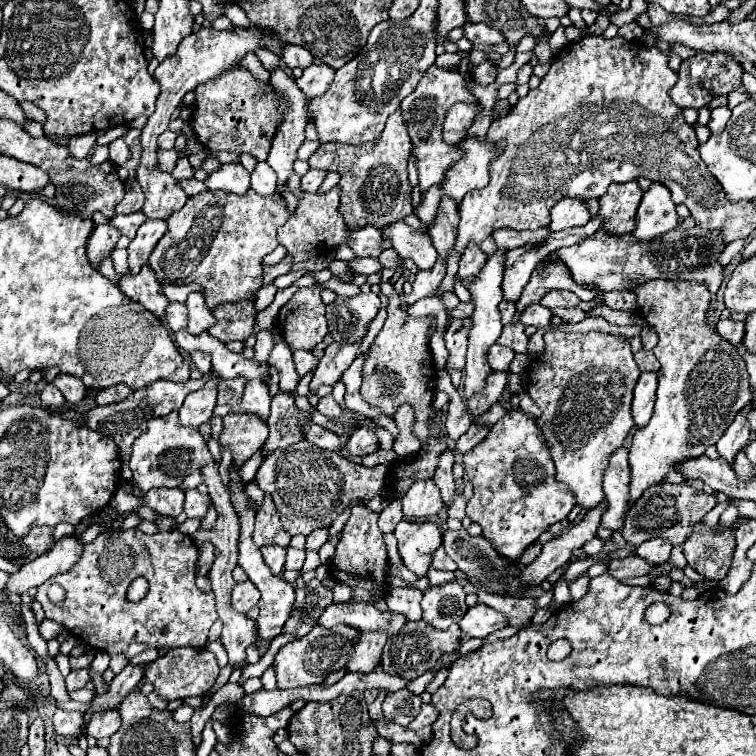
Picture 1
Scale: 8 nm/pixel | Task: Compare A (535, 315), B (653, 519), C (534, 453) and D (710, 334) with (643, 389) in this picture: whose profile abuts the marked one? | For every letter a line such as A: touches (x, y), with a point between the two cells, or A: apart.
A: apart
B: apart
C: apart
D: touches (654, 402)

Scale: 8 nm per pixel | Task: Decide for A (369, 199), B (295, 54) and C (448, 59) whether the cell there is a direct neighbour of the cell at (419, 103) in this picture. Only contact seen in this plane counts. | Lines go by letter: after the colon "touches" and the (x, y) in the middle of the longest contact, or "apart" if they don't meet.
A: touches (406, 128)
B: apart
C: touches (444, 68)

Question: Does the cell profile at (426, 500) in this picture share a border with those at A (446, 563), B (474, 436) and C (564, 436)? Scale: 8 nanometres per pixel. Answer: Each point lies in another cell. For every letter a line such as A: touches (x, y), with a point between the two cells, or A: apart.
A: apart
B: apart
C: apart

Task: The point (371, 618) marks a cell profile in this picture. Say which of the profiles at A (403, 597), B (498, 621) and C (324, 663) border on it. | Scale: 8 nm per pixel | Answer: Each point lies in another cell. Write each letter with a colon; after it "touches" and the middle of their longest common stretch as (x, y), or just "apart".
A: touches (397, 615)
B: apart
C: touches (337, 625)

